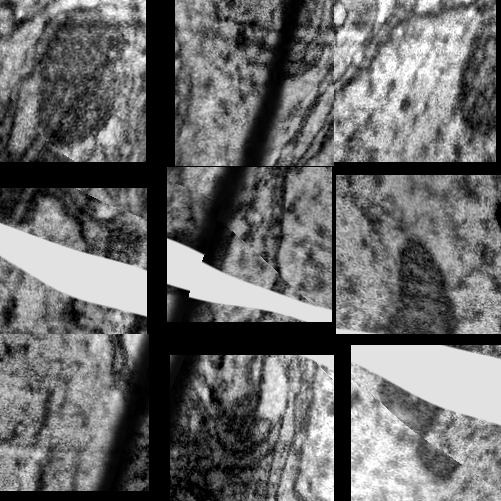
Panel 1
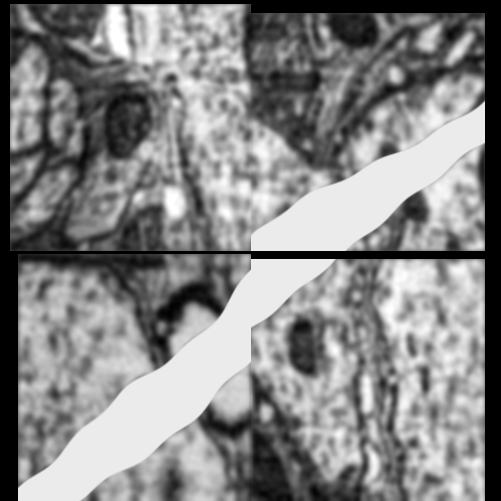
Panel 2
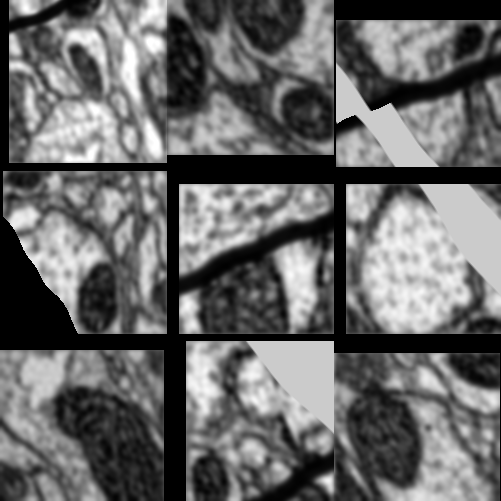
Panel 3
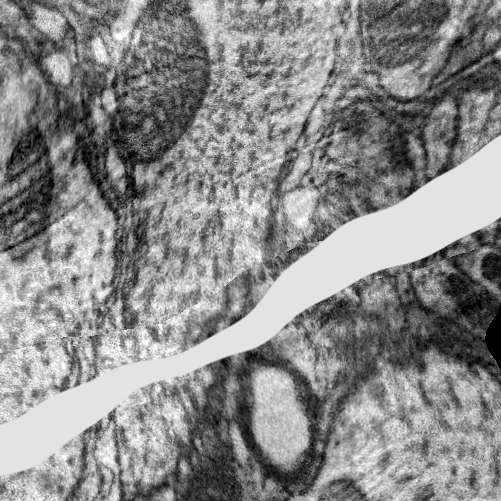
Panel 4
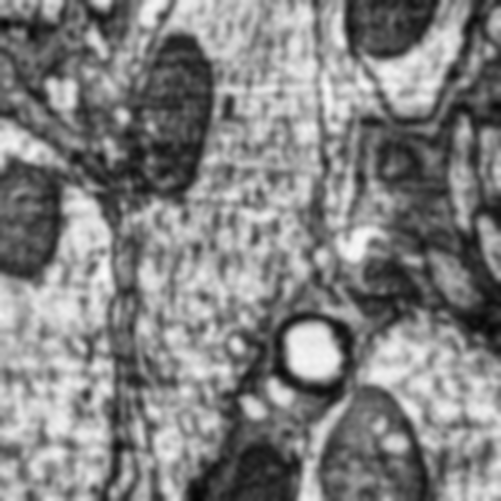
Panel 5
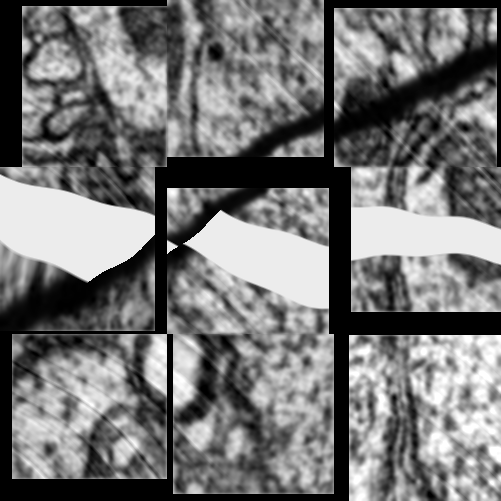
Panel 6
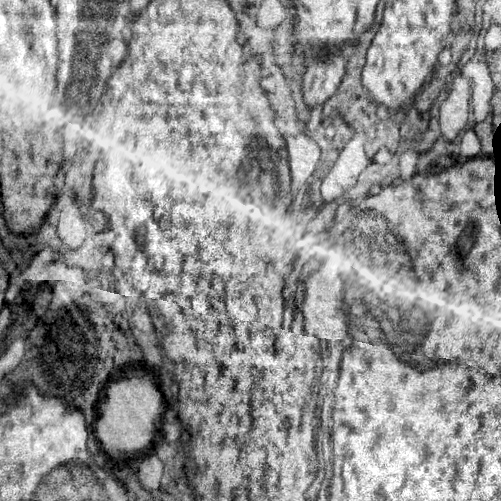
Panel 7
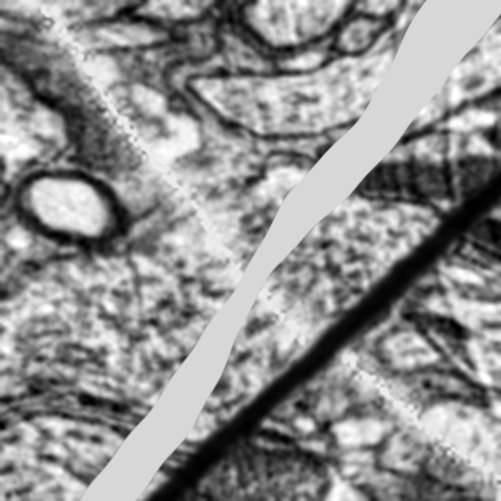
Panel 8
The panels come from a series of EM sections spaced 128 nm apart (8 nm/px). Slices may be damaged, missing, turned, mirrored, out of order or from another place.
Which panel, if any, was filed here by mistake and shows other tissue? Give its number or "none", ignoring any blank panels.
3

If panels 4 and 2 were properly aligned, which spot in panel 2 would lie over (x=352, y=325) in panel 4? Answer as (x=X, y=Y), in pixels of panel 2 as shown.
(x=119, y=266)

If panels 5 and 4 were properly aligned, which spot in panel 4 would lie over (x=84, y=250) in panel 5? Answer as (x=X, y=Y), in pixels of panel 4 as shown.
(x=78, y=259)

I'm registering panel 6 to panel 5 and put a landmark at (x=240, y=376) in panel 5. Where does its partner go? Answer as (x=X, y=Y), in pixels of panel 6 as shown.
(x=263, y=386)

